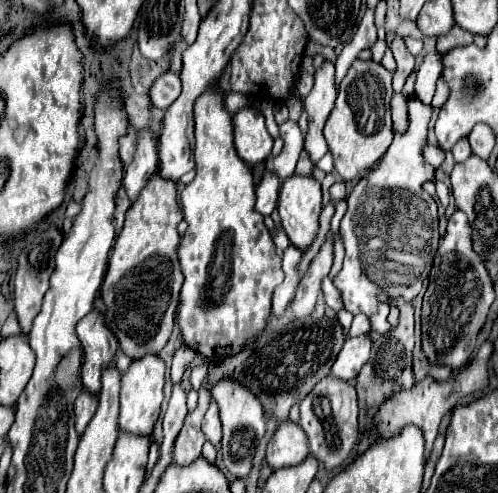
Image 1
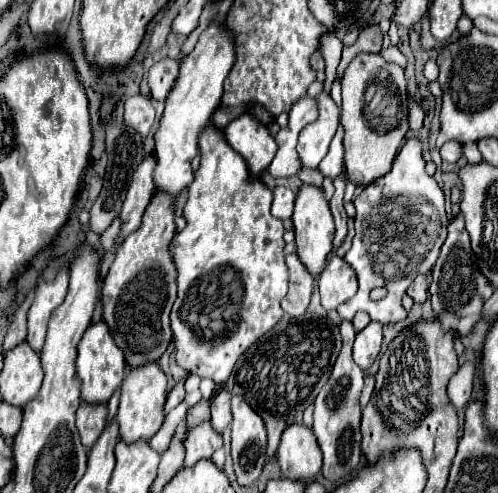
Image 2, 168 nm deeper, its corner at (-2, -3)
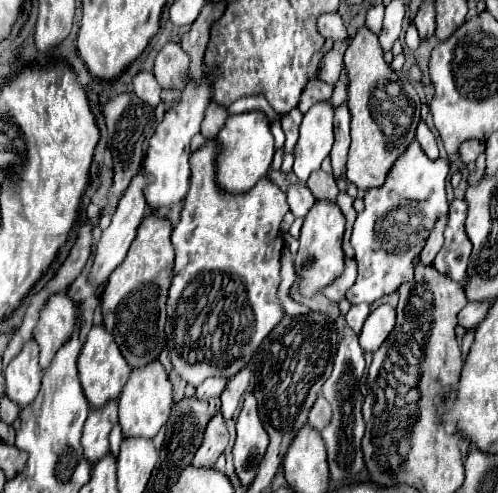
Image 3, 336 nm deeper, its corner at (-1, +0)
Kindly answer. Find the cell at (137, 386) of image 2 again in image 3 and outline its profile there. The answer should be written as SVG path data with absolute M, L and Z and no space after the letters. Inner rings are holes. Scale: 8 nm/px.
M150 361L142 369L134 369L118 397L118 423L124 437L146 437L152 439L160 427L168 421L172 409L172 383L160 361Z

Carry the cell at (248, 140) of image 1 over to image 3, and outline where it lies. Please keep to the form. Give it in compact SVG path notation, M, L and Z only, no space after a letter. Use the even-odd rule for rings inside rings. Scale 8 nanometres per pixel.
M260 111L230 115L218 133L220 157L218 157L218 185L228 193L244 193L262 179L272 163L274 155L274 137L270 133L268 117Z

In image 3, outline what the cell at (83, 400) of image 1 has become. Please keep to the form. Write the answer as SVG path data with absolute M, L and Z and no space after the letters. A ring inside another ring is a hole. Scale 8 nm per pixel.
M108 401L98 409L90 409L82 435L82 449L90 463L96 463L100 457L104 457L110 451L108 435L114 423L118 423L116 401Z

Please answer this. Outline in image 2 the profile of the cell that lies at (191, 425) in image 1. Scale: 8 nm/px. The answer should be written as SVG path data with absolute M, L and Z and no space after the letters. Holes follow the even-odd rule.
M211 422L199 424L187 436L185 466L191 466L201 458L211 458L211 454L221 446L223 446L223 436L213 428L213 424Z

